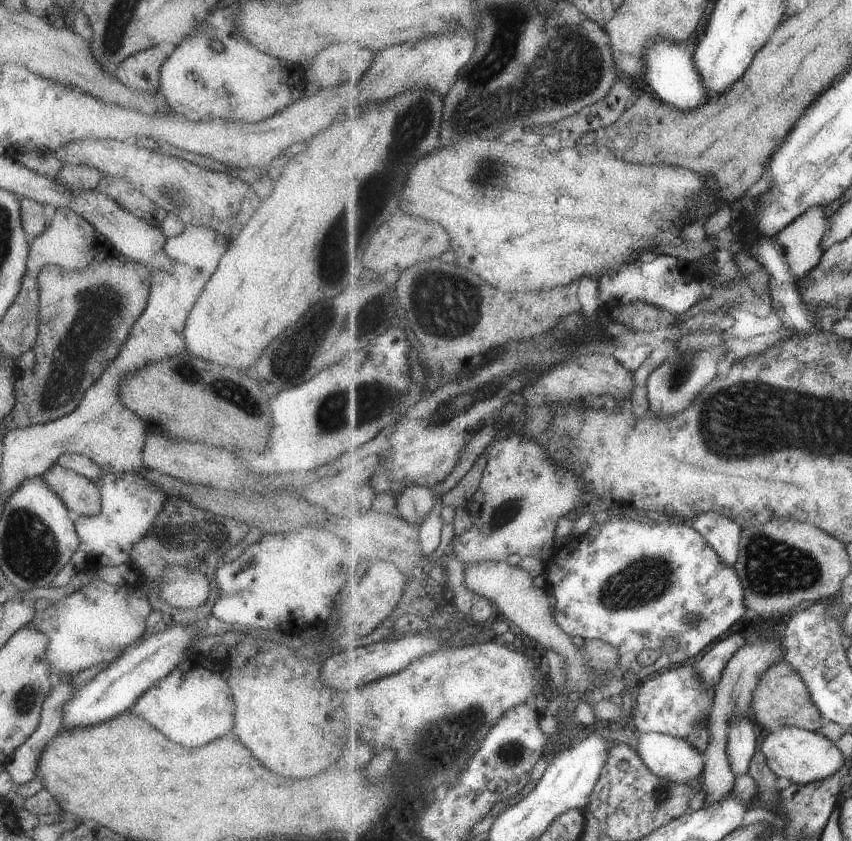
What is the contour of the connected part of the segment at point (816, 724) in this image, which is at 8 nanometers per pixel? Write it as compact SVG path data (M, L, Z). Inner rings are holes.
M784 660L772 666L762 677L751 715L757 723L772 731L780 730L782 727L800 727L818 732L826 723L823 712L812 697L812 690L801 672L794 665L786 664Z

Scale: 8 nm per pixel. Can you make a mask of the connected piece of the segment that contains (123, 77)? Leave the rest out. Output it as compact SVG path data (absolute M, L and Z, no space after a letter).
M158 45L138 51L118 66L117 76L127 87L156 93L161 84L161 66L167 57Z

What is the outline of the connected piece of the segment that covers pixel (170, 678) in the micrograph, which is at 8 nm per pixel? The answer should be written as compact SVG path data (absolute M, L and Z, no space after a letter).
M183 660L174 670L152 685L131 708L133 713L147 720L172 742L204 746L214 738L222 738L234 728L235 702L228 681L222 672L214 672L198 664L198 660Z

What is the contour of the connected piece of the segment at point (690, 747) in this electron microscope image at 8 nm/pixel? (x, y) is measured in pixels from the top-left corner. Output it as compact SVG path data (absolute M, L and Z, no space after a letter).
M664 733L639 734L638 751L662 778L698 785L707 757L690 739Z

